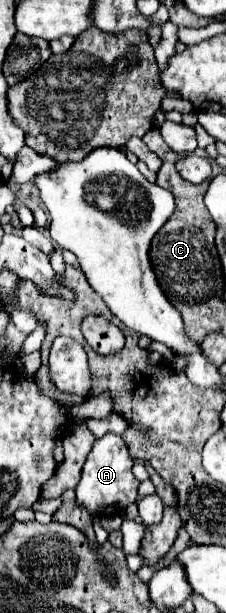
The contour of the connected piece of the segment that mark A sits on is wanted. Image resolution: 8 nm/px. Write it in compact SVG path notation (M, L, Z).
M104 434L98 438L86 458L82 468L82 478L76 486L76 502L82 504L94 516L118 516L124 508L138 498L140 482L132 474L132 458L128 454L128 446L118 434Z

